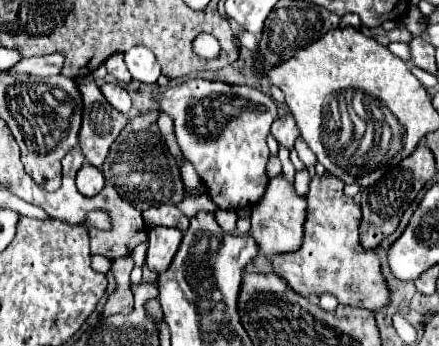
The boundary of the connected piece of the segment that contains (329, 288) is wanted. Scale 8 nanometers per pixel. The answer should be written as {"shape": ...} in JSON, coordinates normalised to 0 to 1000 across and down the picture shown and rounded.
{"shape":[[[713,509],[699,555],[699,636],[690,653],[686,717],[658,734],[626,734],[617,746],[622,780],[686,855],[731,855],[736,844],[759,850],[772,879],[831,890],[859,902],[891,873],[891,850],[868,792],[863,740],[854,723],[831,723],[818,694],[818,624],[822,601],[804,572],[786,566],[777,514]]]}

